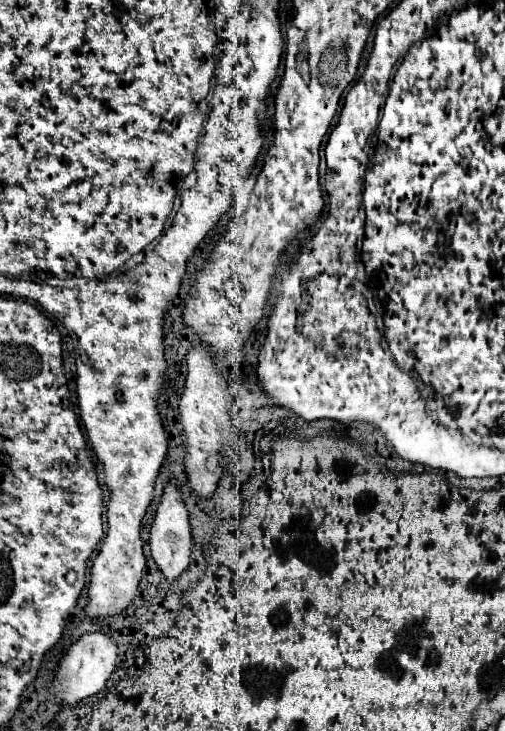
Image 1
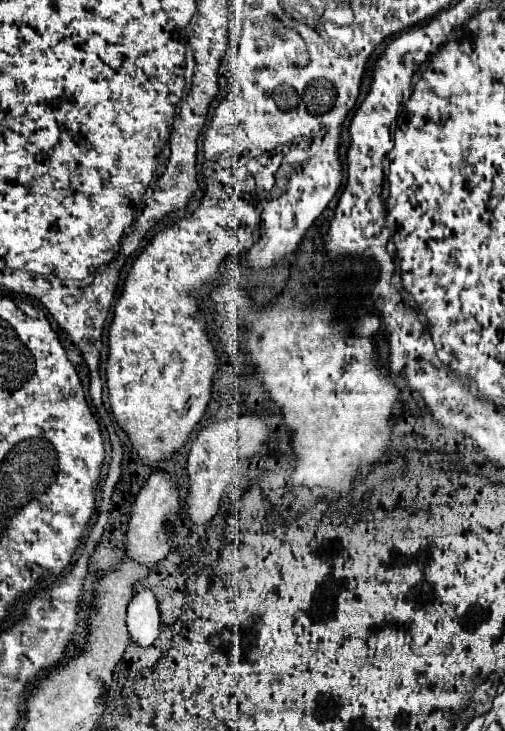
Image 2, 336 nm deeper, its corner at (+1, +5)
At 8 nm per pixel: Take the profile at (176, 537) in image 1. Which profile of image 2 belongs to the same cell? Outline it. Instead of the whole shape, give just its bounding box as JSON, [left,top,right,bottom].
[128,590,160,646]

